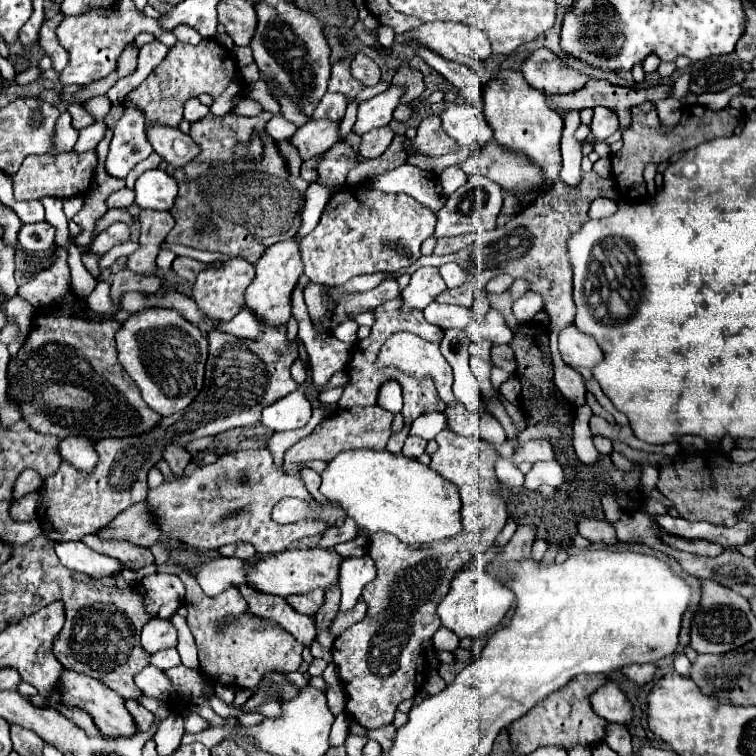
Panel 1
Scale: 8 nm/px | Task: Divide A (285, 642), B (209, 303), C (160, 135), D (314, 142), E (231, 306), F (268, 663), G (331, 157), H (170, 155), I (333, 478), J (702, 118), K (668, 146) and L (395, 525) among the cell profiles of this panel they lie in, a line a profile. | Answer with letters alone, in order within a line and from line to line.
A F
B E
C H
D
G
I L
J K

